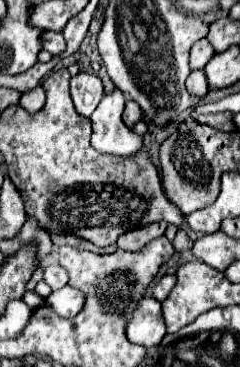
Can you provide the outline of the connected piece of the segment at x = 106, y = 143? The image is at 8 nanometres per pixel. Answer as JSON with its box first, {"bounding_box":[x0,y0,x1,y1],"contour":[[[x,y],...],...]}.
{"bounding_box":[90,89,142,157],"contour":[[[120,89],[104,95],[96,111],[90,115],[92,121],[92,147],[100,153],[112,153],[130,157],[142,147],[142,135],[136,135],[122,123],[124,95]]]}

